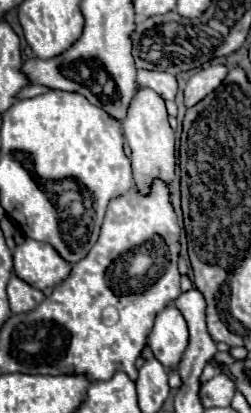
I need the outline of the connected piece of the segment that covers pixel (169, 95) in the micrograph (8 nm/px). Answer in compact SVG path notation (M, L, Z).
M140 69L138 77L136 77L138 87L148 87L152 91L156 91L162 99L174 99L176 91L178 91L178 83L174 75L162 73L162 71L146 71Z

